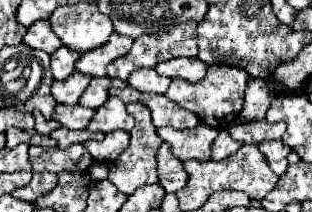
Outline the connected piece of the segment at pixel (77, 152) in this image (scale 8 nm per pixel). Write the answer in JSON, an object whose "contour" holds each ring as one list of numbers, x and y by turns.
{"contour":[[73,144,67,150,59,148,41,148,31,146,29,148,29,162,33,166,33,172,75,172,75,170,87,170,93,162,91,154,83,148,83,144]]}

